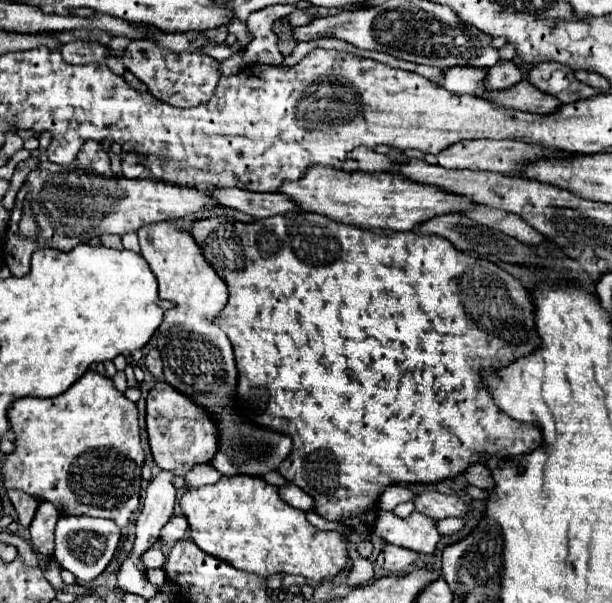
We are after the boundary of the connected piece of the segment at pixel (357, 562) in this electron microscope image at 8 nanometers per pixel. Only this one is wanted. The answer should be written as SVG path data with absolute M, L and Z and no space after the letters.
M349 543L347 551L348 556L352 560L352 572L350 572L350 576L348 576L348 584L350 584L350 586L360 586L360 584L370 582L372 576L374 576L372 564L358 553L357 544Z

